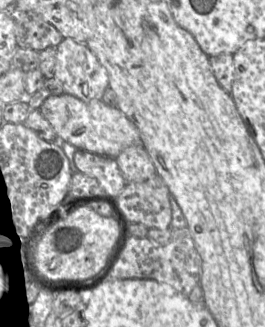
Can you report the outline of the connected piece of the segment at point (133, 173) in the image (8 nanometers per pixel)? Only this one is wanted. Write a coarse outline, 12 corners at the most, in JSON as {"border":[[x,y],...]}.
{"border":[[143,144],[125,148],[115,160],[127,182],[157,174]]}

